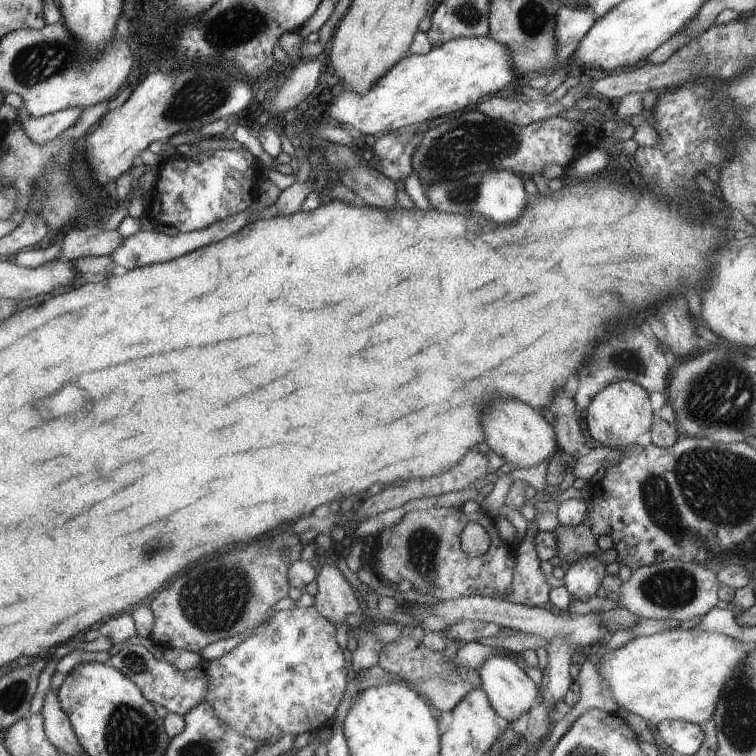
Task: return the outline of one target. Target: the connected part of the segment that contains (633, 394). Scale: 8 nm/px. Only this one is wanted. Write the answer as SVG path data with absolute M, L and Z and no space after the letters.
M618 381L603 388L592 399L587 411L588 434L610 449L622 450L624 446L636 445L638 438L650 430L654 420L648 392L644 387L630 381Z

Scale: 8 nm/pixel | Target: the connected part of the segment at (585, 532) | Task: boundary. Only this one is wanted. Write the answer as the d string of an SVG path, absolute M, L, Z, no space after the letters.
M580 523L575 527L565 527L559 524L554 529L557 532L557 556L569 565L584 557L599 559L606 566L617 560L616 550L603 551L597 545L597 536L591 528Z

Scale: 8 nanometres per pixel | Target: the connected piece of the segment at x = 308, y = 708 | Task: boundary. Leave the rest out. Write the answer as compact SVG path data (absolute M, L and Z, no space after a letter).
M313 606L275 612L272 619L254 629L252 635L233 650L209 661L205 672L207 694L204 702L214 706L216 714L230 728L264 743L278 741L284 734L303 736L305 732L320 731L336 712L348 684L348 668L336 642L336 630Z

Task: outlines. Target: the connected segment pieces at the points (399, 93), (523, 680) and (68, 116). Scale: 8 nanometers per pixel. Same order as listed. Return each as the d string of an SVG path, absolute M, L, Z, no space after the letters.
M491 35L483 37L462 37L449 40L447 43L435 45L430 52L423 55L414 53L406 55L399 60L367 93L358 94L346 86L342 86L340 94L334 98L328 114L334 122L340 122L348 126L348 131L357 135L362 134L368 140L375 139L382 134L388 134L405 128L415 126L448 116L454 112L466 110L466 106L478 105L478 100L486 94L496 94L504 86L509 86L510 82L517 85L521 81L514 81L514 64L511 60L511 53L505 44L494 40Z
M506 654L491 656L476 672L482 677L481 688L486 693L492 708L500 718L504 718L510 725L530 711L534 700L538 698L538 686Z
M22 106L18 109L16 120L37 145L45 145L78 123L82 119L81 114L81 107L70 107L35 117Z

